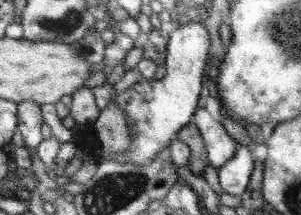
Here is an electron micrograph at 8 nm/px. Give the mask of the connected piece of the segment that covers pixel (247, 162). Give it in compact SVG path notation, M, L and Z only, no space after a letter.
M237 143L234 157L226 161L219 169L220 188L228 194L242 194L252 180L256 160L252 157L252 146Z

